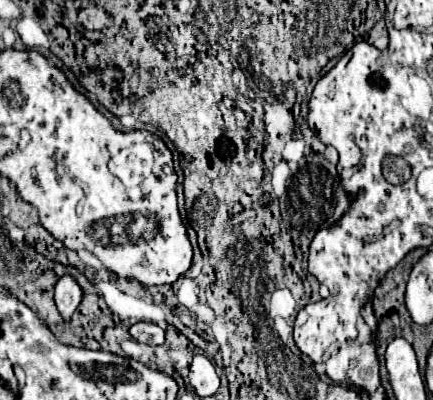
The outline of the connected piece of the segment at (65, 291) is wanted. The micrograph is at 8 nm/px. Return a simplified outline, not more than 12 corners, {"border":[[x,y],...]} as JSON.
{"border":[[69,275],[55,285],[55,303],[65,323],[81,303],[81,287]]}

